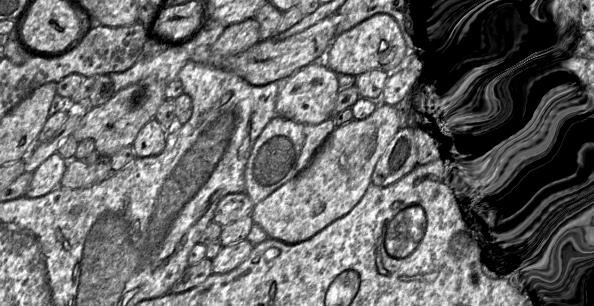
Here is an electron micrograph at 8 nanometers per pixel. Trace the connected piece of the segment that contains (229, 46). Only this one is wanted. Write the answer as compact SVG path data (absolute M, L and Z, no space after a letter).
M255 18L229 25L211 46L221 54L237 54L261 41L261 25Z

